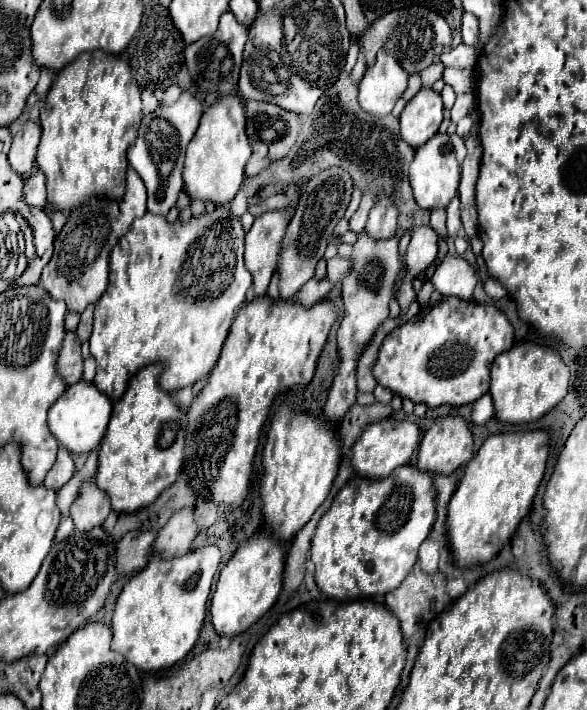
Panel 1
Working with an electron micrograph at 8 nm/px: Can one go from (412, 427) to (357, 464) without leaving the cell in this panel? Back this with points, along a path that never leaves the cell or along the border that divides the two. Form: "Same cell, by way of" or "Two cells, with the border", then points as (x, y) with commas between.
Same cell, by way of (371, 462)

